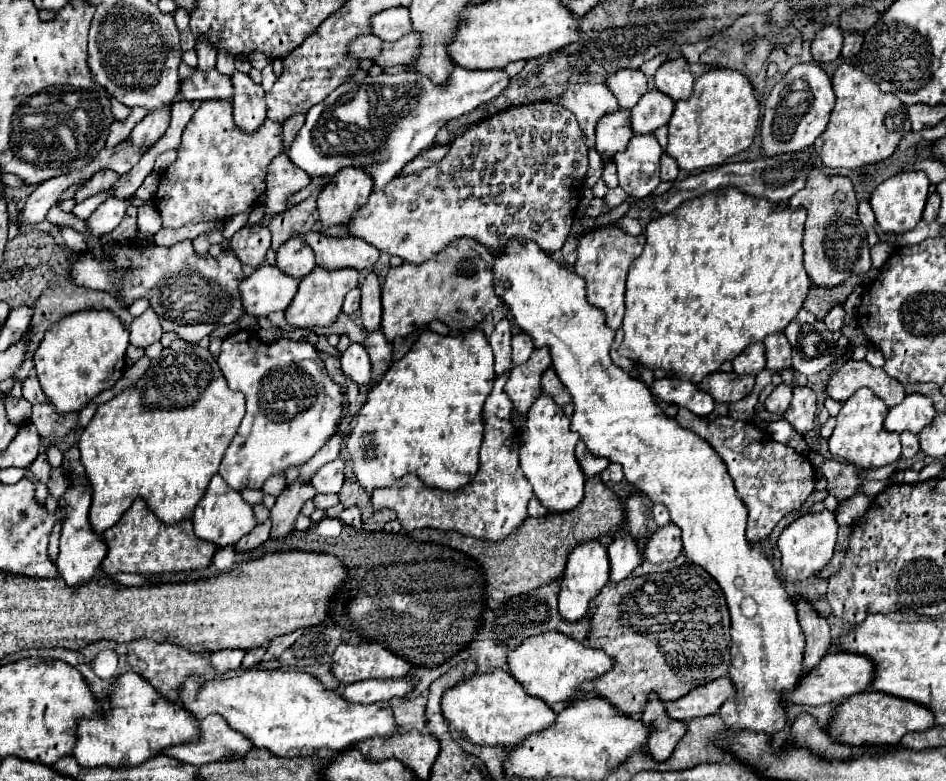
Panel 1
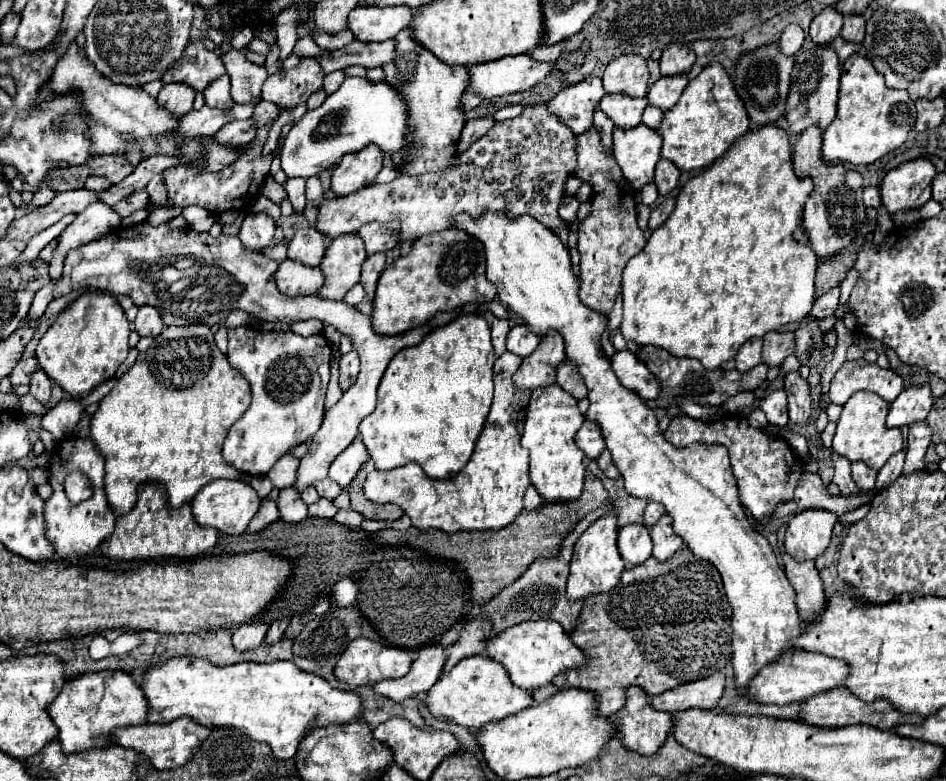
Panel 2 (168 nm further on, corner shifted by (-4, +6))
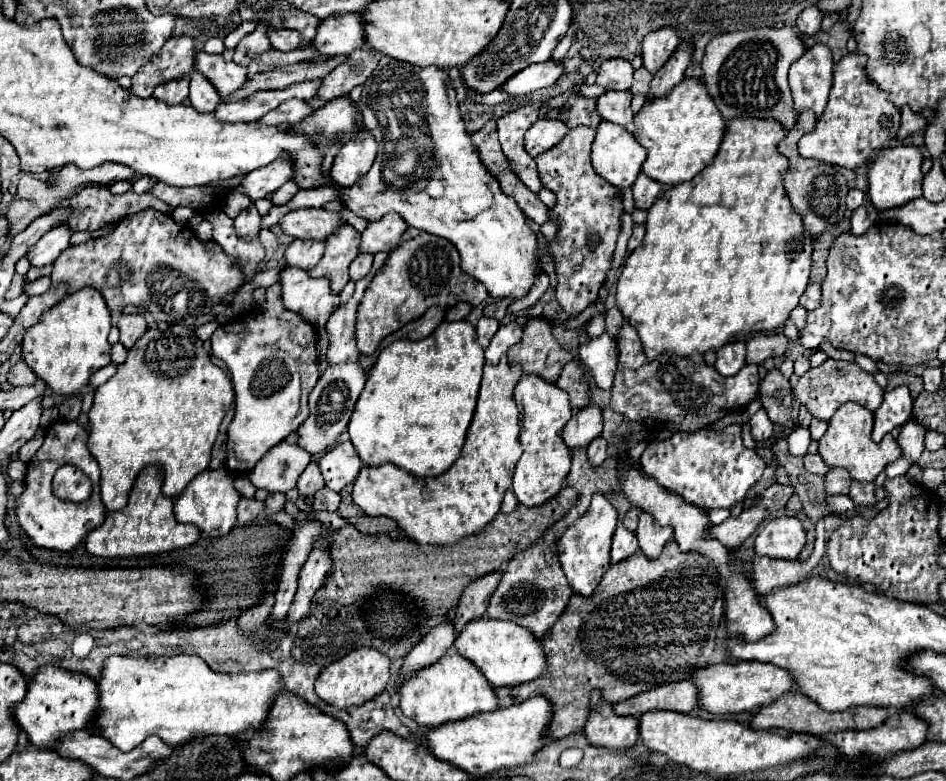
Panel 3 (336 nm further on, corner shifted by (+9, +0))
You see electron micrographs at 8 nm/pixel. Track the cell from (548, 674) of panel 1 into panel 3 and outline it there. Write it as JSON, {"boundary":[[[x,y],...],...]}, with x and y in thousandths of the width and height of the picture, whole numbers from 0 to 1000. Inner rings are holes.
{"boundary":[[[500,793],[494,803],[487,805],[479,828],[485,839],[496,844],[521,880],[542,880],[568,869],[578,854],[576,839],[572,834],[572,821],[563,818],[563,813],[555,808],[555,803],[547,803],[544,798],[530,793]]]}

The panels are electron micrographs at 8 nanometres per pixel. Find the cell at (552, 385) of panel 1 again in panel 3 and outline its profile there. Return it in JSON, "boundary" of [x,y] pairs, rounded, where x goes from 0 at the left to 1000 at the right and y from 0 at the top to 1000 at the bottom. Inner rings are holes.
{"boundary":[[[599,465],[593,475],[591,488],[587,490],[589,496],[593,496],[595,501],[601,503],[604,511],[604,521],[616,524],[618,519],[625,516],[625,501],[623,501],[623,483],[618,480],[618,475],[610,467],[610,465]]]}

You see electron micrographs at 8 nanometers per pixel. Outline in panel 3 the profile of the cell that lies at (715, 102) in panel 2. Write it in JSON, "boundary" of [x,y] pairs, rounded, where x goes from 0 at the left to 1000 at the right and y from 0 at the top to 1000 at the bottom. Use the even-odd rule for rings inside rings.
{"boundary":[[[722,101],[707,122],[686,127],[669,150],[669,160],[671,178],[684,191],[678,219],[699,237],[718,237],[743,219],[758,198],[766,170],[766,152],[739,101]]]}

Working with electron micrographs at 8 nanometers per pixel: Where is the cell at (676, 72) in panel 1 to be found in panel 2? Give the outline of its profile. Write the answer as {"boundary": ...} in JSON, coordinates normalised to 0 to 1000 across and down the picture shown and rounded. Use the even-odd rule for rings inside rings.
{"boundary":[[[706,58],[698,73],[698,91],[702,99],[727,96],[736,78],[736,68],[725,58]]]}

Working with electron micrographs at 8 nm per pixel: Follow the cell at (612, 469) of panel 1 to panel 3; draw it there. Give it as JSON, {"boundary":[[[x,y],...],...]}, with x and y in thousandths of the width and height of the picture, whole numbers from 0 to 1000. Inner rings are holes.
{"boundary":[[[637,560],[627,562],[621,572],[621,580],[623,580],[623,590],[627,590],[629,595],[635,595],[642,585],[642,562],[637,562]]]}

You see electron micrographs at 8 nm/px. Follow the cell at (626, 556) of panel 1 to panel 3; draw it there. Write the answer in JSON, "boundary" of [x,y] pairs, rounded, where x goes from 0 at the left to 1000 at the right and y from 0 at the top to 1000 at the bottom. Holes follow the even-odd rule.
{"boundary":[[[652,672],[652,680],[648,685],[648,700],[646,700],[646,721],[654,721],[673,706],[675,706],[675,695],[671,682],[663,680],[659,672]]]}

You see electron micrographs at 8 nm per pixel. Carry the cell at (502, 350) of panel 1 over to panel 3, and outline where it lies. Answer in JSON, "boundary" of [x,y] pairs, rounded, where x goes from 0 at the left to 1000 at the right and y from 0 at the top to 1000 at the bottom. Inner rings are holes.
{"boundary":[[[515,403],[506,408],[506,414],[504,414],[504,434],[506,434],[506,439],[508,439],[511,447],[517,444],[517,437],[525,426],[525,421],[527,421],[527,411],[525,408],[515,406]]]}

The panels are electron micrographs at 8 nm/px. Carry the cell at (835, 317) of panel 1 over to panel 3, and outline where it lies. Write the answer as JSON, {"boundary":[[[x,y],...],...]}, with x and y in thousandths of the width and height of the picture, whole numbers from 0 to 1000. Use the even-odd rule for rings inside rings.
{"boundary":[[[855,362],[849,380],[847,380],[847,391],[853,398],[859,398],[866,393],[866,388],[868,388],[868,367],[866,367],[866,362]]]}

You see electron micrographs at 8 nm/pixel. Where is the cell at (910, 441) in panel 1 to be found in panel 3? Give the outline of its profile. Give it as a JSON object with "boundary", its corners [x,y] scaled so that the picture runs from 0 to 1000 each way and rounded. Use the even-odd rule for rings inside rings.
{"boundary":[[[959,539],[948,560],[950,572],[955,575],[955,583],[969,590],[971,583],[976,580],[976,557],[978,557],[978,547],[974,547],[974,542],[967,539]]]}

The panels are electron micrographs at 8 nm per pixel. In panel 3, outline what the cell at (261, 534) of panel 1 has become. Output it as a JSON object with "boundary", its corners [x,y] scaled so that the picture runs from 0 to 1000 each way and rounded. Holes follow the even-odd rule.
{"boundary":[[[257,636],[257,639],[253,641],[253,647],[251,647],[251,670],[253,670],[253,672],[259,672],[259,670],[272,665],[278,652],[280,652],[280,644],[278,644],[278,641]]]}

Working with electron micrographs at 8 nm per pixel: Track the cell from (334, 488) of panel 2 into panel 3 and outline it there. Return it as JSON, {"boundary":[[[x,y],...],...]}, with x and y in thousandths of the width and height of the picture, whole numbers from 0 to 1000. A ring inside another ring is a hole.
{"boundary":[[[329,590],[325,595],[325,601],[320,603],[320,608],[316,611],[314,616],[314,626],[318,634],[333,634],[337,626],[341,626],[344,618],[341,618],[341,611],[339,611],[339,603],[337,603],[337,595],[335,590]]]}

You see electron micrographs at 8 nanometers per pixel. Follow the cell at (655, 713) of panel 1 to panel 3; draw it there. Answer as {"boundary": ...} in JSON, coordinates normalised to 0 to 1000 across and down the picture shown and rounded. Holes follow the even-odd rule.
{"boundary":[[[625,885],[623,898],[625,898],[625,910],[616,931],[616,939],[625,954],[640,956],[646,962],[654,962],[671,954],[675,944],[673,921],[650,915],[646,910],[648,905],[635,895],[633,885]]]}

